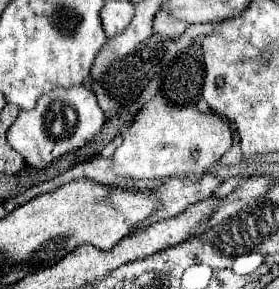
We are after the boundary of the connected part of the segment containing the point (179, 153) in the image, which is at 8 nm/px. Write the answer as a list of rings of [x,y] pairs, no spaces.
[[[170,102],[144,104],[132,124],[122,128],[122,144],[114,152],[114,172],[124,178],[200,178],[232,146],[232,132],[226,120],[210,112],[198,112],[194,106],[176,106]]]

